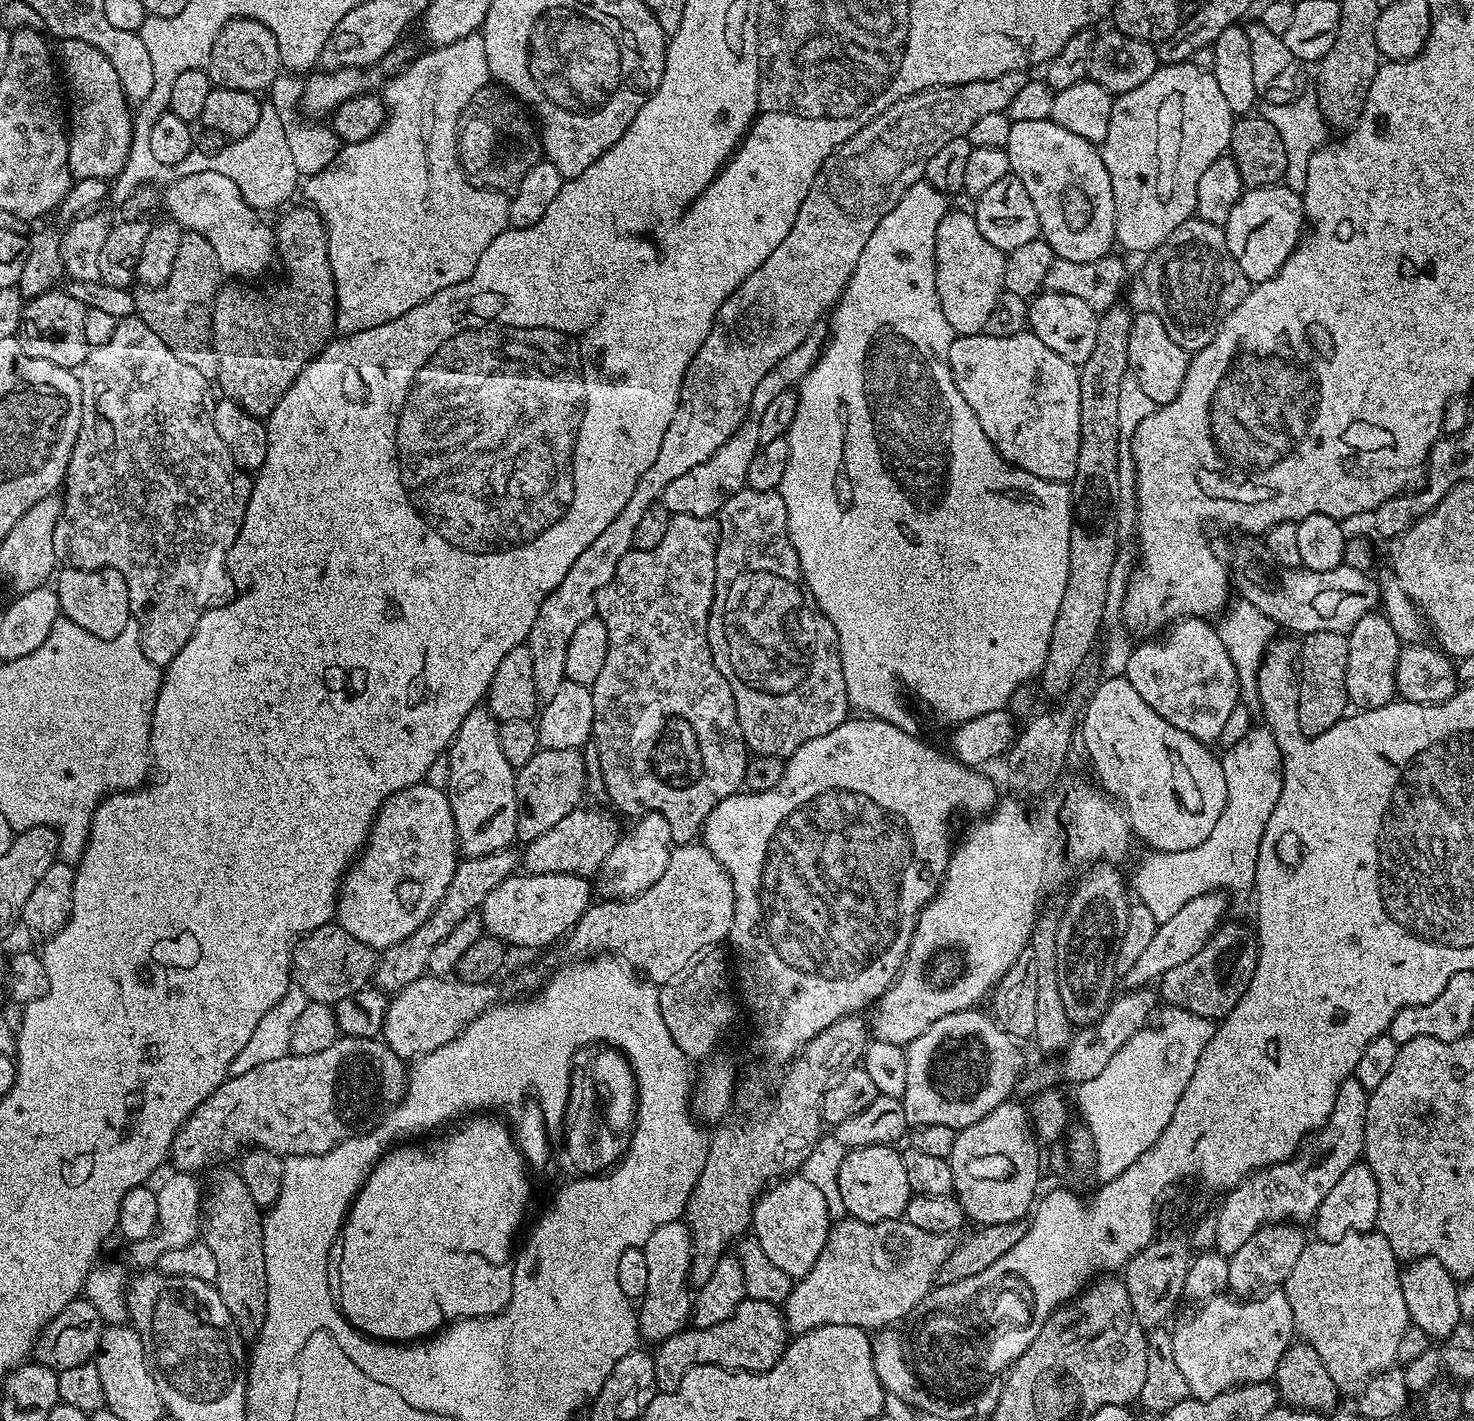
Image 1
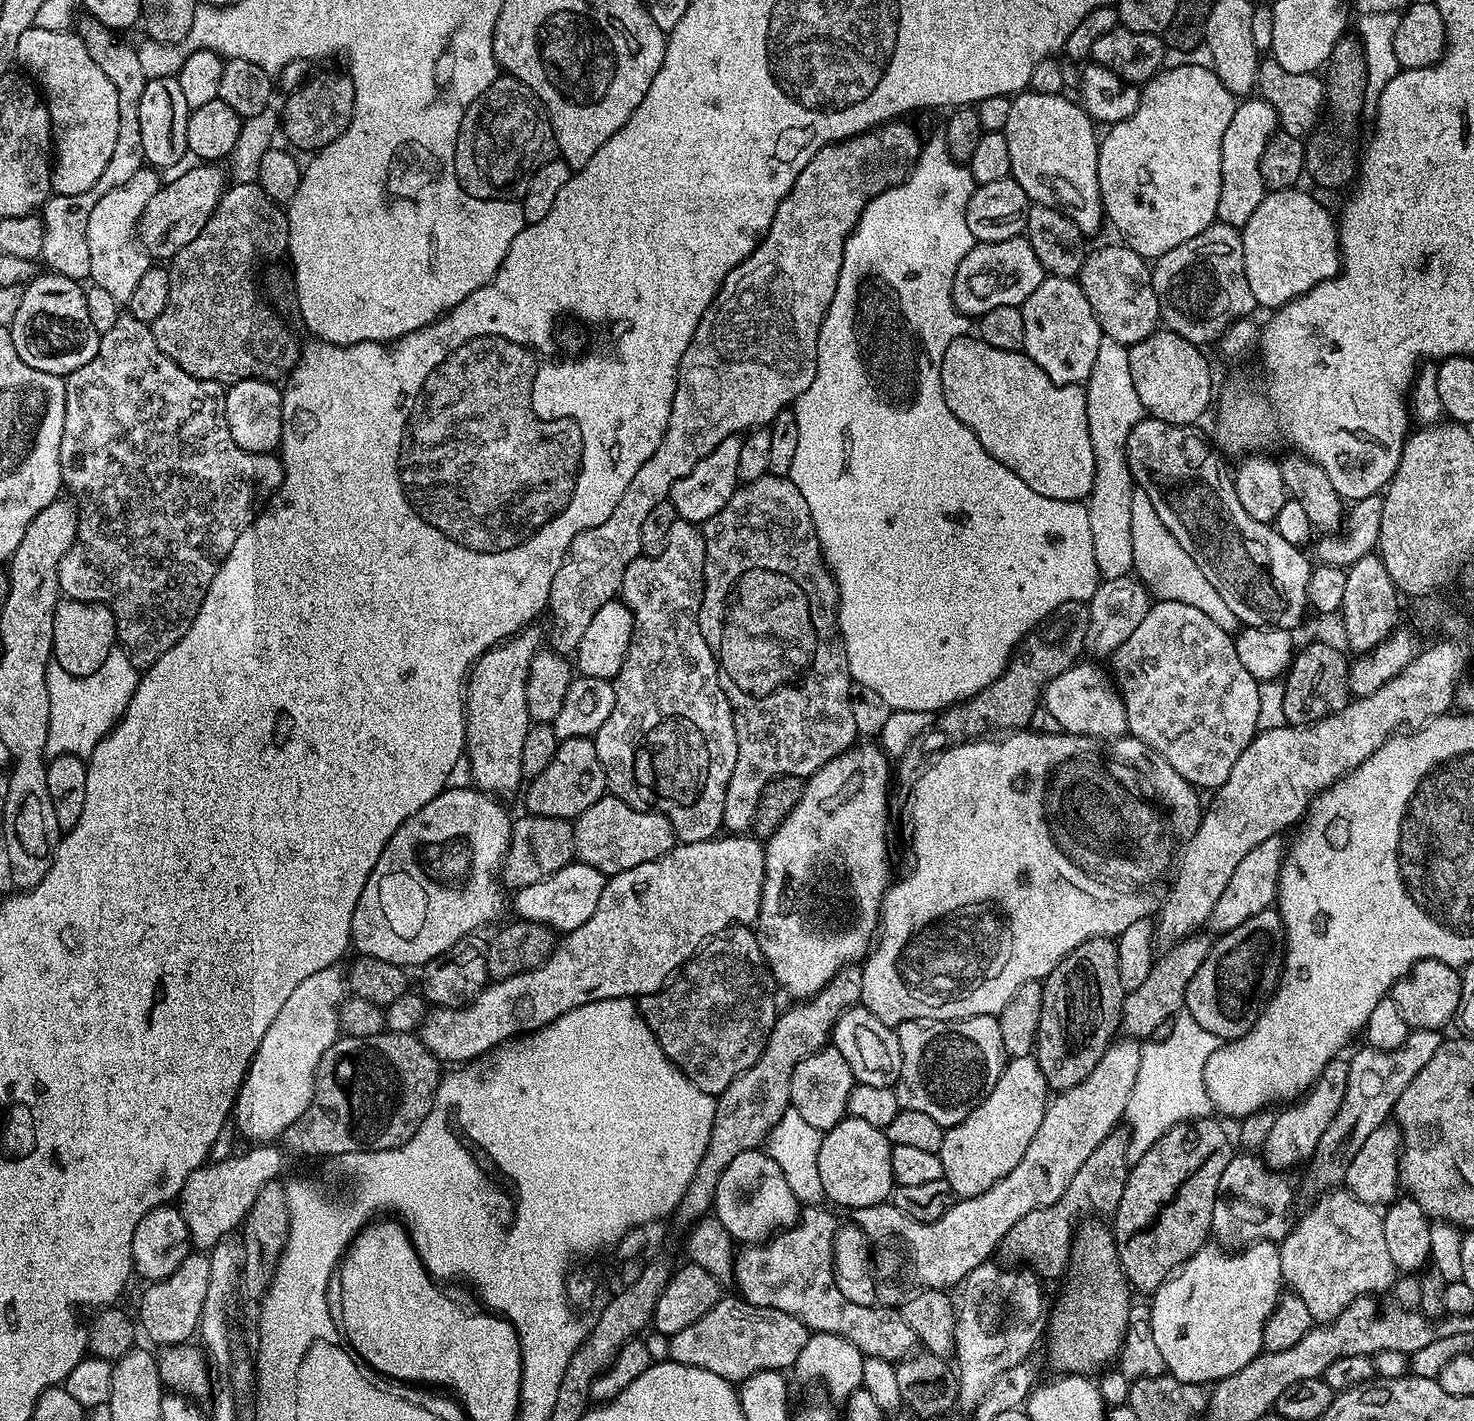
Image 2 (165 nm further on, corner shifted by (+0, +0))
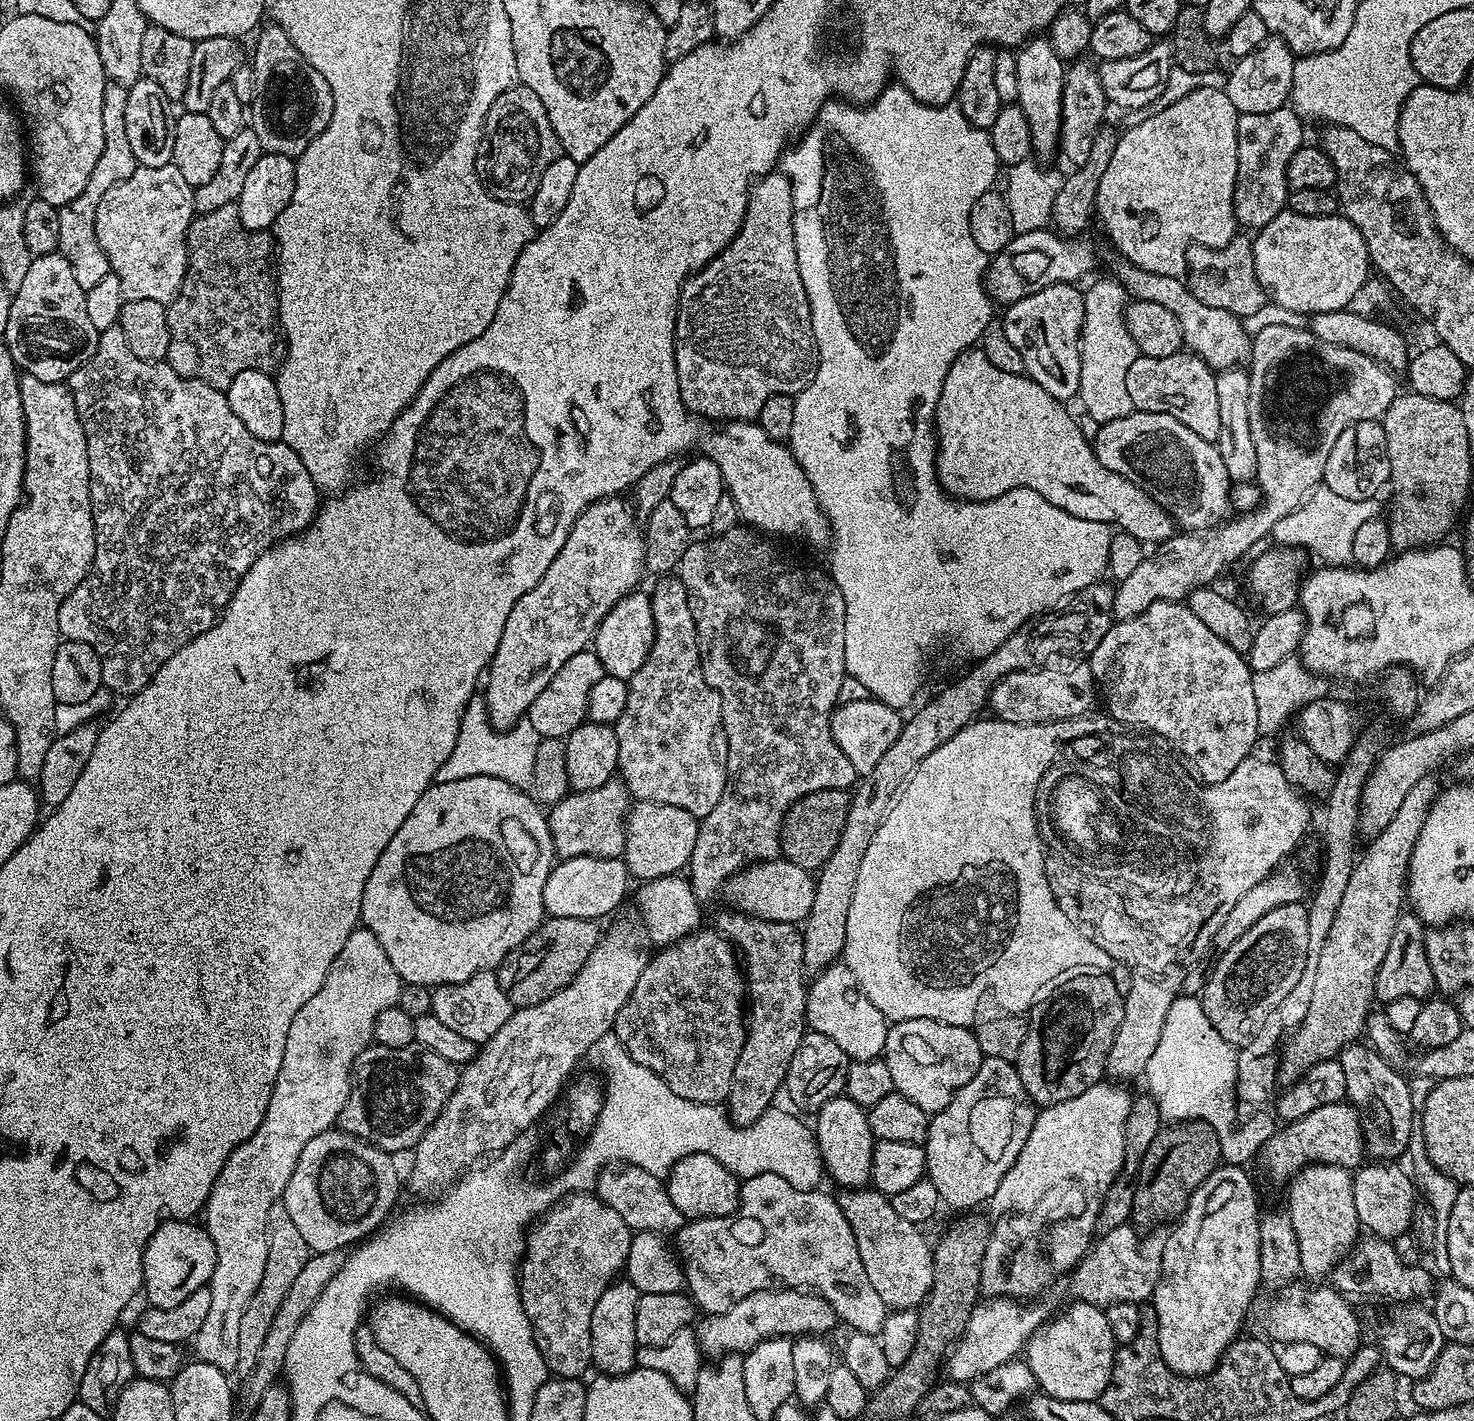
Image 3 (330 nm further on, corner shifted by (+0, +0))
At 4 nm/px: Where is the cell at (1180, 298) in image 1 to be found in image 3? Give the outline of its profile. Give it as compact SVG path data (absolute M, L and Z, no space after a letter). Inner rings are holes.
M1237 234L1221 248L1203 248L1200 244L1193 244L1188 250L1186 269L1186 283L1199 302L1221 307L1241 318L1258 315L1264 308L1264 300L1266 304L1264 287L1258 282L1258 274L1254 270L1253 237L1244 235L1248 234Z

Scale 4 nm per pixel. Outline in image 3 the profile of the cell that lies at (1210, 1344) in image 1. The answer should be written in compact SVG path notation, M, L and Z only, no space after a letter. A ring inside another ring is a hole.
M1224 1164L1207 1176L1204 1181L1194 1190L1194 1194L1188 1199L1188 1205L1179 1220L1175 1221L1176 1228L1170 1231L1164 1238L1164 1249L1162 1250L1162 1270L1156 1283L1156 1289L1150 1301L1151 1311L1156 1314L1156 1337L1160 1347L1160 1357L1166 1362L1166 1366L1171 1372L1176 1372L1180 1376L1205 1376L1223 1358L1224 1351L1232 1345L1233 1340L1241 1335L1240 1327L1244 1324L1244 1315L1248 1312L1248 1307L1252 1304L1252 1299L1256 1296L1256 1288L1261 1287L1260 1282L1260 1243L1258 1242L1258 1226L1262 1215L1262 1207L1256 1201L1256 1188L1252 1185L1250 1177L1244 1173L1243 1167L1234 1164Z

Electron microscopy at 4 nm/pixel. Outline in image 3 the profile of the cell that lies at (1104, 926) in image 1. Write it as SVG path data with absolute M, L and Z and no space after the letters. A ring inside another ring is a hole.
M1084 970L1069 975L1063 983L1037 1000L1026 1019L1026 1042L1022 1042L1022 1050L1018 1050L1014 1061L1016 1073L1018 1078L1022 1078L1022 1086L1033 1105L1057 1104L1078 1098L1078 1094L1090 1090L1090 1086L1101 1083L1106 1072L1108 1051L1110 1046L1114 1046L1118 1026L1122 1026L1124 1021L1124 998L1118 994L1118 986L1114 986L1111 975L1100 970Z

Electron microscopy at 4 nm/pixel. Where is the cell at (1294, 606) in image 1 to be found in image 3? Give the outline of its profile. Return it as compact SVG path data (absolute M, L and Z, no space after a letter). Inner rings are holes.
M1134 410L1095 430L1098 462L1106 470L1114 470L1114 474L1122 474L1122 478L1130 478L1134 486L1146 490L1172 516L1177 529L1203 534L1229 519L1228 471L1213 441L1194 434L1190 426L1182 426L1178 418L1165 412Z

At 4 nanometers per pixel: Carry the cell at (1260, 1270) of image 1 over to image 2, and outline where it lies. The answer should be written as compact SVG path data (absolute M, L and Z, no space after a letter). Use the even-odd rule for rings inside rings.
M1437 1030L1409 1031L1406 1042L1394 1050L1378 1050L1371 1046L1363 1046L1348 1060L1346 1074L1346 1094L1342 1098L1342 1106L1338 1114L1334 1114L1334 1122L1326 1126L1326 1134L1318 1142L1316 1151L1310 1158L1312 1173L1308 1176L1308 1188L1315 1194L1323 1194L1329 1190L1336 1190L1343 1185L1344 1175L1354 1158L1358 1154L1362 1142L1374 1134L1382 1125L1389 1123L1395 1113L1398 1098L1402 1090L1414 1082L1418 1070L1434 1058L1442 1043L1441 1033Z

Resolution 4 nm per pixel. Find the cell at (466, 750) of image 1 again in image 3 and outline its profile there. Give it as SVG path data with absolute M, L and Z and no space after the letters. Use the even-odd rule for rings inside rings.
M618 495L595 500L574 522L566 546L558 550L558 558L550 562L542 582L514 602L482 688L493 727L509 730L525 719L529 706L542 694L550 678L574 654L585 651L595 641L602 618L623 596L637 591L636 583L646 572L644 538L641 525L636 525L638 516L633 505L624 499Z

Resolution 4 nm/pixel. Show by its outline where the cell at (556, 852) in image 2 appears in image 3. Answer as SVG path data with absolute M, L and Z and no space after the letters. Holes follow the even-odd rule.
M619 778L598 786L598 790L582 790L563 796L546 812L557 857L560 860L579 856L623 857L629 807L629 790Z

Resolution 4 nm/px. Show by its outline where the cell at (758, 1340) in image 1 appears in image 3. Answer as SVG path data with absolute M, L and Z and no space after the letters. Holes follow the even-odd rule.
M780 1288L755 1292L731 1304L724 1312L713 1312L699 1321L700 1351L705 1357L719 1358L733 1354L746 1354L758 1342L773 1340L776 1336L824 1336L838 1324L834 1306L811 1290ZM704 1319L704 1321L702 1321Z

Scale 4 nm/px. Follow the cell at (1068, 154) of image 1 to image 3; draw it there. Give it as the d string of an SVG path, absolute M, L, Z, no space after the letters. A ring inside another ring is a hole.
M1033 38L1020 45L1016 52L1018 66L1018 98L1026 122L1030 122L1032 150L1037 157L1048 156L1057 151L1060 143L1060 123L1062 122L1062 90L1064 89L1065 61L1054 54L1054 46L1047 38Z

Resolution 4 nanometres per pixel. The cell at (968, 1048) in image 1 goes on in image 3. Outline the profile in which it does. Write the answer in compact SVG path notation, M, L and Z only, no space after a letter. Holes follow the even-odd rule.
M926 1018L895 1021L888 1029L882 1058L886 1066L890 1066L893 1089L910 1098L910 1102L922 1106L922 1110L929 1114L944 1109L956 1091L978 1074L982 1059L973 1029Z

